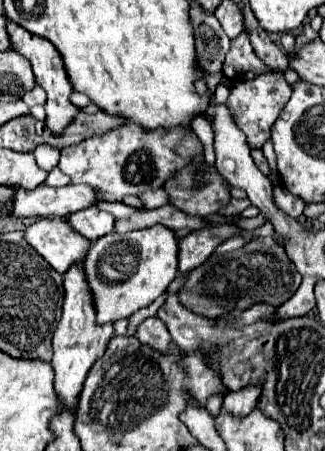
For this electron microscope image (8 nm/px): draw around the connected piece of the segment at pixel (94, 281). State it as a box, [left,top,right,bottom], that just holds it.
[84,226,178,324]

